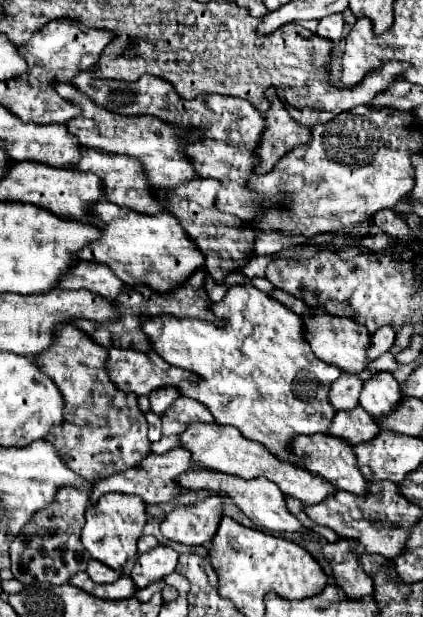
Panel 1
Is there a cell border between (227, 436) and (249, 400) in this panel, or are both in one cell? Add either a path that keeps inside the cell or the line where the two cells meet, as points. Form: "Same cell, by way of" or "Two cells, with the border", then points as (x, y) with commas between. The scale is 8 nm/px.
Two cells, with the border (215, 422), (219, 425), (236, 427), (245, 439), (262, 443), (279, 459), (297, 464)

